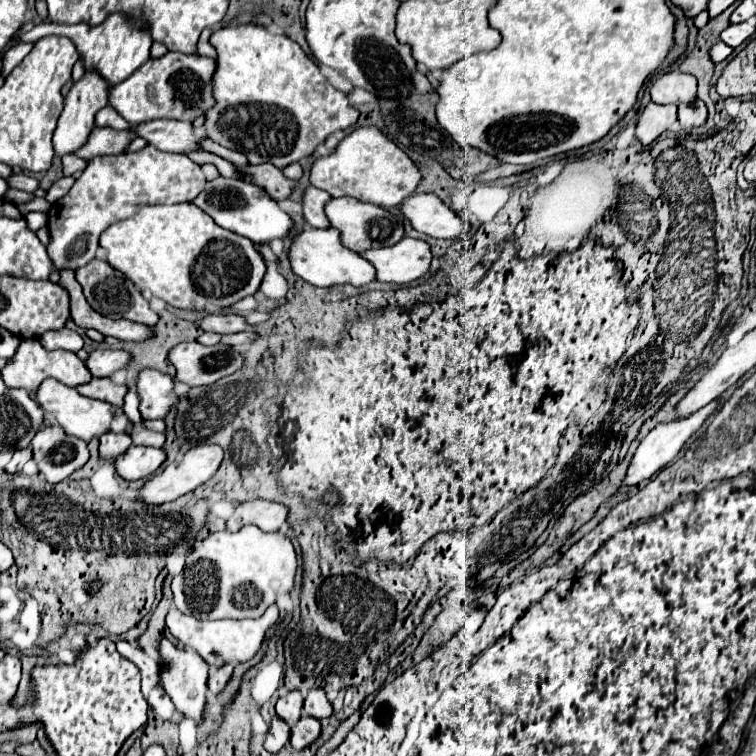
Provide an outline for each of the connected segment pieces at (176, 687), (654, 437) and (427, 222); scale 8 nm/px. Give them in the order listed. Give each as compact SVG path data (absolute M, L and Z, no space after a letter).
M161 639L159 641L159 655L163 659L163 665L161 665L161 675L159 675L159 681L161 681L161 687L165 689L165 693L169 695L169 699L175 703L175 707L191 717L193 721L201 721L201 715L203 715L203 709L205 709L205 691L209 697L217 695L223 691L223 687L227 685L227 681L231 679L231 673L233 673L233 663L225 663L223 667L219 669L213 669L209 673L209 667L207 663L199 657L197 651L191 651L191 649L177 649L169 639Z
M715 401L715 403L709 403L707 407L703 407L703 411L697 411L695 415L691 415L691 419L679 419L679 423L665 421L665 423L657 425L653 431L649 431L647 437L639 443L637 453L633 455L633 459L631 459L631 463L629 463L629 469L627 469L627 473L625 473L625 479L621 481L619 487L635 487L635 485L639 485L641 481L649 479L653 473L661 471L667 463L671 463L671 461L677 457L677 453L681 451L681 447L685 445L685 441L703 425L703 421L715 411L715 407L717 407L717 401Z
M413 193L399 205L399 213L413 229L435 239L457 239L465 223L435 195Z

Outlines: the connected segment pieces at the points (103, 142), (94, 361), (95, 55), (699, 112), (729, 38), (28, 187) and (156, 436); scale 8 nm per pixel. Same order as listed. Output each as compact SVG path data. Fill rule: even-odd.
M95 127L87 137L85 145L81 145L73 155L85 161L91 161L93 157L99 157L99 155L119 155L131 143L131 139L135 139L135 135L131 137L129 129L115 131L109 127L101 127L101 129Z
M97 349L89 353L85 365L93 377L109 377L111 373L127 367L127 355L123 355L121 349L115 349L115 351Z
M113 13L113 15L107 15L107 19L97 25L97 27L91 27L87 23L79 23L79 25L59 25L59 23L41 23L37 27L33 27L33 31L29 31L27 35L21 37L21 41L33 41L35 39L41 39L41 37L47 37L47 35L65 35L69 37L83 63L85 63L85 69L95 69L103 75L105 81L109 81L109 85L115 85L123 79L127 79L129 75L133 75L147 59L149 59L149 49L151 49L151 35L149 35L149 29L147 25L141 21L139 23L131 23L127 19L127 15L123 13Z
M695 99L691 105L679 103L677 119L679 119L681 127L699 127L699 125L703 125L705 119L707 119L705 103L701 99Z
M745 21L745 23L739 23L739 25L729 25L727 29L721 31L721 41L729 47L739 47L745 39L749 39L751 35L755 33L755 25L753 21Z
M23 173L19 175L9 175L7 177L7 185L11 189L21 189L21 191L27 191L27 193L33 193L37 187L39 187L39 181L33 179L33 177L27 177Z
M145 428L134 429L131 433L134 445L152 446L162 448L165 443L165 435Z

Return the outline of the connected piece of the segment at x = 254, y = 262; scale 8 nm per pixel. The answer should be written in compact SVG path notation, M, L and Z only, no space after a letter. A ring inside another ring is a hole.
M179 203L179 205L141 205L139 209L137 209L137 213L133 215L133 217L129 217L129 219L123 219L123 221L117 221L117 223L113 223L109 229L105 229L103 233L101 233L101 237L99 237L99 245L107 251L107 255L105 255L105 261L115 269L115 271L121 271L127 279L131 279L133 283L135 283L135 287L141 291L141 293L149 293L149 295L153 295L153 297L159 297L159 299L163 299L165 303L169 303L171 307L177 307L177 309L197 309L197 311L207 311L207 309L225 309L225 307L229 307L229 305L233 305L233 303L237 303L237 301L241 301L243 297L247 297L247 295L253 295L257 289L259 289L259 283L261 283L261 279L263 279L263 275L265 275L265 263L263 263L263 257L259 255L259 251L255 249L255 245L249 241L249 239L243 239L241 235L235 235L235 233L231 233L231 231L227 231L227 229L223 229L223 227L219 227L219 225L215 225L215 221L207 215L207 213L203 213L203 211L199 211L199 207L195 207L193 203ZM195 255L199 255L197 257L197 261L195 261L195 265L193 265L193 271L191 271L191 259L195 259ZM223 259L223 261L221 261ZM187 271L191 271L193 273L193 287L191 287L191 275L187 275Z

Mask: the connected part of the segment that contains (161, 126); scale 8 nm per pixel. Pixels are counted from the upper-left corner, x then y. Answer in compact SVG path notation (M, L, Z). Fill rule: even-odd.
M153 119L147 123L139 123L129 127L137 137L145 139L147 145L157 147L159 151L181 153L181 151L197 151L199 137L193 133L191 123L173 121L173 119Z

